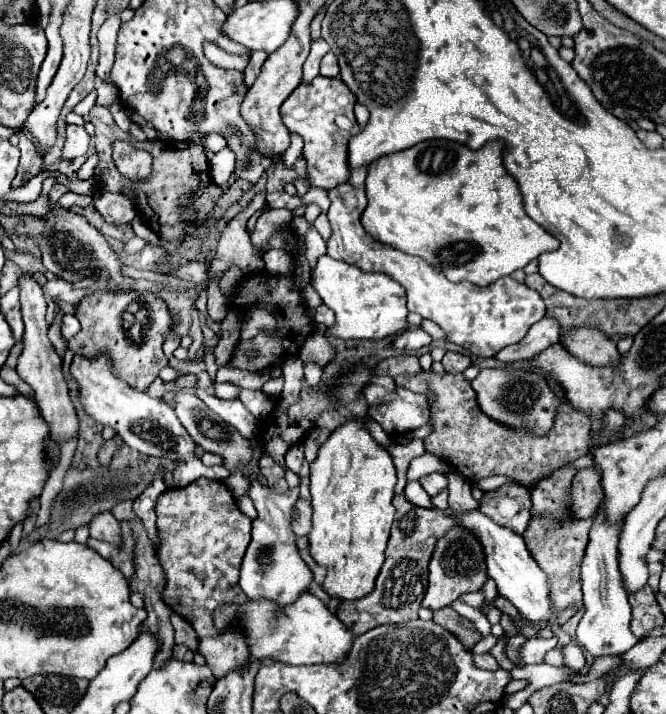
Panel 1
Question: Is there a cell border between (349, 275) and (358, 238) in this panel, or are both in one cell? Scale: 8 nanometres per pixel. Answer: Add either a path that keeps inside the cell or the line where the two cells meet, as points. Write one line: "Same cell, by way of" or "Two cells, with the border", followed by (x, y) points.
Two cells, with the border (326, 253), (365, 272), (383, 273), (399, 282), (406, 292), (408, 313)

